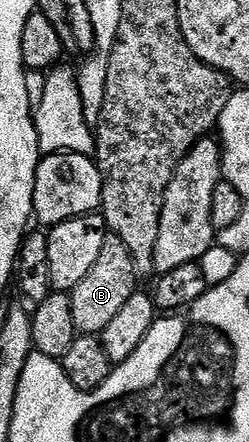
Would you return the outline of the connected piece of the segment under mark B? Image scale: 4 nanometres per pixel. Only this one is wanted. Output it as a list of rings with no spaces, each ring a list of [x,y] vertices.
[[[108,234],[105,246],[101,246],[101,255],[97,262],[90,268],[89,274],[81,282],[77,282],[71,291],[70,298],[73,302],[73,326],[76,333],[84,336],[99,336],[113,322],[116,316],[129,302],[129,298],[137,290],[137,277],[133,270],[133,260],[129,252],[121,243],[121,238]]]

